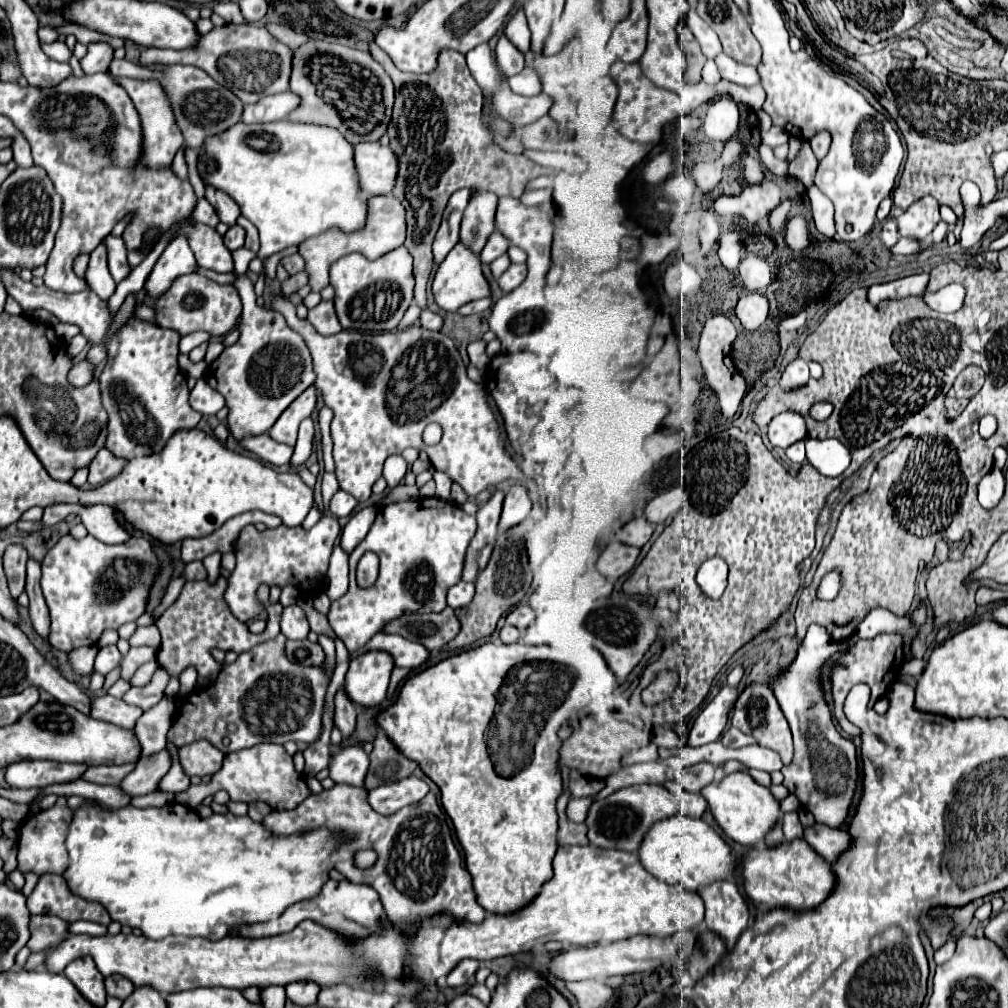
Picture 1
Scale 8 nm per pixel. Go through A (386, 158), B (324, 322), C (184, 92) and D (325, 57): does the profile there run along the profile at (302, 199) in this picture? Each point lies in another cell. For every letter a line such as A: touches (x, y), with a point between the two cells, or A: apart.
A: touches (357, 174)
B: apart
C: touches (219, 133)
D: touches (326, 126)

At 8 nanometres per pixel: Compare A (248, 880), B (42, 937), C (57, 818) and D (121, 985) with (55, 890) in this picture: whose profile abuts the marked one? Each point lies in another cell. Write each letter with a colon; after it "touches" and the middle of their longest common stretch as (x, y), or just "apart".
A: touches (85, 898)
B: touches (52, 915)
C: touches (52, 873)
D: apart

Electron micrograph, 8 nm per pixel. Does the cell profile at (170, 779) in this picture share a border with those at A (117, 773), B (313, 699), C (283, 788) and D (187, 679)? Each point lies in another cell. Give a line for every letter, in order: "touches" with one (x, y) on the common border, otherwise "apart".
A: apart
B: touches (174, 743)
C: touches (183, 790)
D: apart

